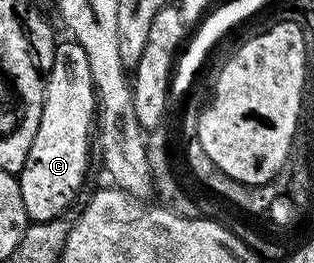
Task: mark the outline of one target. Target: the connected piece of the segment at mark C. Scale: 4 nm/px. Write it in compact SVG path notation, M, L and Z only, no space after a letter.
M58 43L53 50L53 65L45 81L45 105L27 162L17 176L19 194L30 221L42 224L64 217L77 200L85 175L89 172L89 135L95 132L98 92L93 85L91 63L83 46Z

